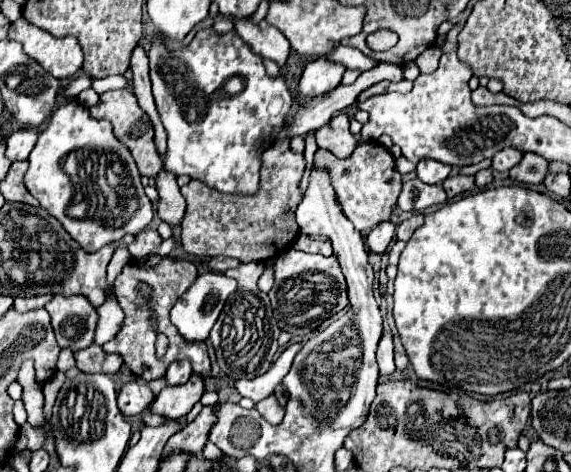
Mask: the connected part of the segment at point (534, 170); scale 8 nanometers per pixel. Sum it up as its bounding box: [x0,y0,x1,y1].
[509,154,547,184]

